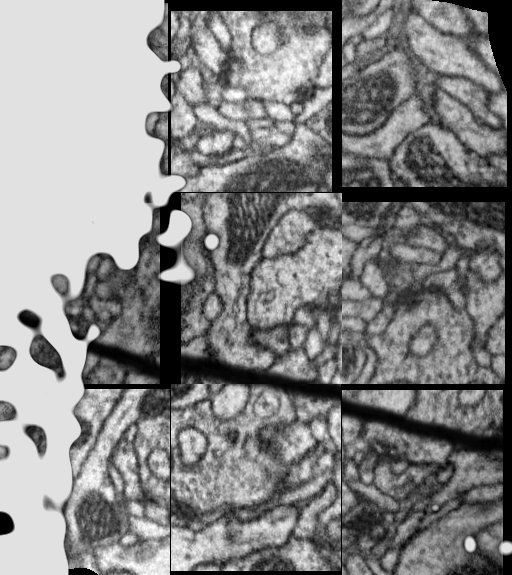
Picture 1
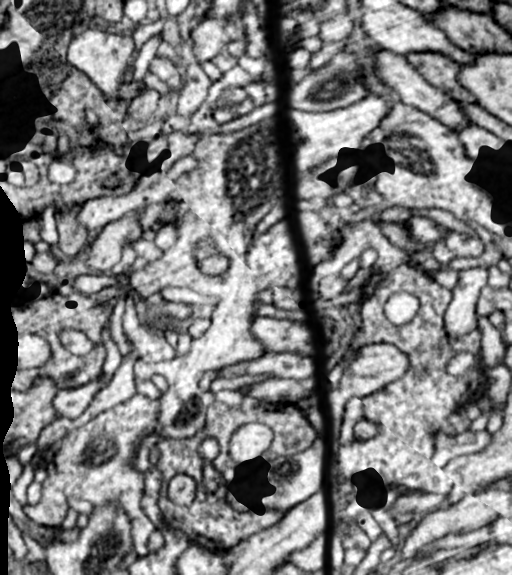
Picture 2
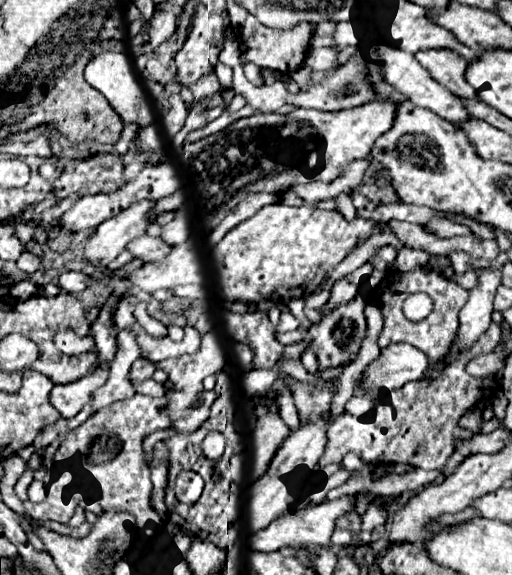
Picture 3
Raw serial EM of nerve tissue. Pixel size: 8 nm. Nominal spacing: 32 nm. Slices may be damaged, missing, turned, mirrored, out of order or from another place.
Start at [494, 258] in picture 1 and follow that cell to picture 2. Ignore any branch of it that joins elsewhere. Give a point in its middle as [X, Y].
[463, 246]

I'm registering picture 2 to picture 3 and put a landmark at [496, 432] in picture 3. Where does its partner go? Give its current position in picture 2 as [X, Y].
[480, 432]

